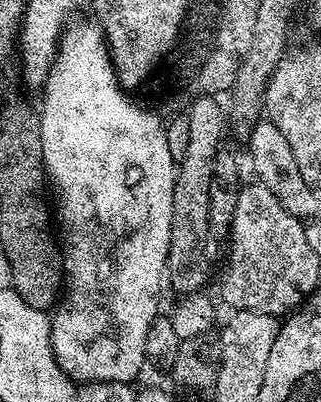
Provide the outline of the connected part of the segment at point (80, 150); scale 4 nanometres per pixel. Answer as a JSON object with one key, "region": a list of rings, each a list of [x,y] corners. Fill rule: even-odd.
{"region":[[[89,20],[89,22],[77,22],[65,27],[65,32],[61,36],[60,42],[57,43],[57,55],[53,58],[53,63],[49,69],[49,74],[45,78],[43,93],[45,99],[41,102],[39,113],[41,116],[41,135],[43,136],[43,160],[45,161],[45,173],[48,181],[57,189],[57,206],[55,202],[55,222],[59,227],[59,246],[63,251],[63,297],[58,301],[55,309],[51,314],[51,321],[49,323],[49,343],[53,345],[53,354],[57,357],[57,363],[69,379],[74,383],[84,384],[86,382],[127,382],[132,383],[133,377],[140,372],[141,369],[146,369],[147,363],[145,361],[145,345],[147,344],[147,328],[151,328],[151,324],[158,318],[159,310],[157,310],[157,293],[161,290],[161,282],[163,286],[163,279],[166,277],[167,271],[165,268],[165,261],[167,260],[167,252],[169,251],[169,241],[171,240],[171,200],[175,196],[175,184],[177,183],[177,166],[174,163],[171,151],[167,149],[167,136],[165,135],[165,122],[162,119],[157,119],[155,115],[149,110],[144,110],[137,102],[132,102],[130,95],[122,90],[120,82],[117,81],[117,72],[113,69],[113,60],[109,56],[109,47],[105,44],[105,35],[101,32],[101,27],[97,25],[96,21]]]}

